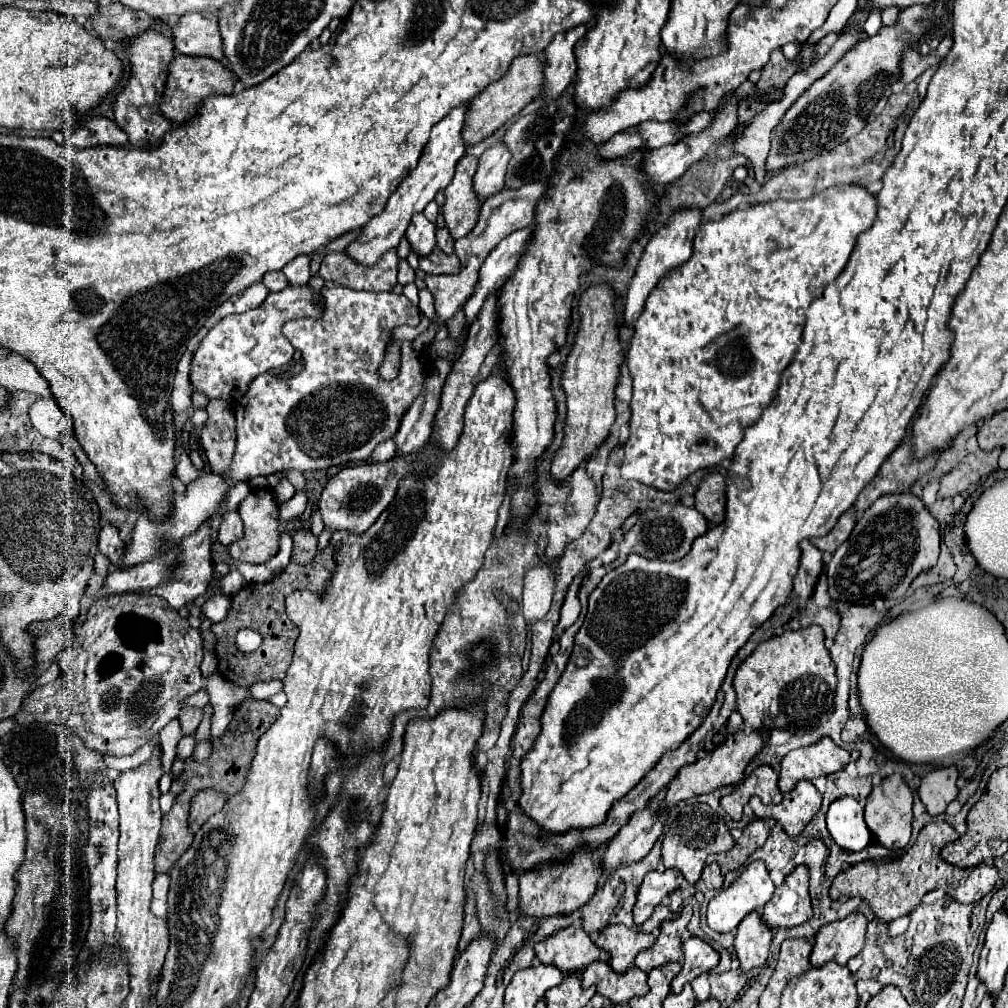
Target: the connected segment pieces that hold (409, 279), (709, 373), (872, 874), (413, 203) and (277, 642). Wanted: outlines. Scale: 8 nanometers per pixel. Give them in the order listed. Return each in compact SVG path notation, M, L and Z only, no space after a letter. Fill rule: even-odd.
M401 261L399 263L399 283L407 285L407 283L413 283L413 281L415 281L415 271L409 267L407 261Z
M835 185L829 187L809 199L803 201L767 201L767 203L757 203L747 209L739 209L723 217L719 223L703 223L695 235L693 241L693 255L687 263L677 269L667 273L663 281L651 291L643 313L633 325L633 341L631 349L627 351L627 367L633 377L633 399L631 399L631 429L629 429L629 439L623 445L625 455L621 463L621 477L623 479L633 479L643 485L655 487L659 491L675 491L689 475L693 475L699 469L715 467L725 459L731 459L735 453L735 447L739 445L743 437L743 429L747 425L753 425L761 415L767 405L775 399L775 393L779 391L779 381L781 373L787 369L787 365L793 361L799 345L801 345L801 335L803 335L803 325L805 325L805 313L815 297L823 293L823 289L845 269L849 255L855 247L855 241L861 231L869 229L873 225L873 219L877 215L877 199L875 193L867 191L861 185Z
M945 821L927 823L921 829L913 847L903 857L889 863L869 859L869 861L853 865L849 871L841 871L835 877L829 889L829 895L831 899L839 899L839 901L845 901L849 897L861 897L869 903L875 917L879 917L885 923L891 923L899 917L909 915L921 903L923 895L933 889L943 889L947 895L951 895L959 903L977 903L979 899L983 899L987 893L995 889L999 881L999 871L997 867L985 865L985 863L971 869L961 869L943 861L941 849L953 843L957 837L959 833Z
M467 105L455 107L447 117L443 117L431 129L431 137L429 137L429 141L427 141L427 145L425 145L425 149L419 157L419 165L403 179L403 183L399 183L395 193L389 197L389 203L383 209L383 213L373 217L359 231L359 237L347 245L347 249L345 249L347 257L351 257L355 263L365 265L365 267L375 265L383 257L383 253L387 253L387 251L391 251L399 245L399 241L405 237L405 229L407 229L411 217L415 213L423 213L425 205L429 201L433 201L437 191L441 191L449 185L449 181L455 173L457 161L465 155L465 143L461 139L461 127L463 127L465 111L467 111Z
M327 547L325 551L319 551L315 555L315 559L309 565L295 565L289 563L289 567L275 577L269 583L249 583L245 585L239 593L231 595L231 611L229 617L217 625L213 625L213 633L215 633L215 649L217 649L217 659L219 659L219 673L233 681L239 683L243 687L249 687L257 681L271 681L271 679L283 679L289 665L291 665L291 657L293 657L293 647L297 641L297 629L295 625L291 625L291 619L285 613L285 599L287 595L291 595L293 591L311 591L315 595L325 593L331 577L335 573L335 561L333 561L333 549ZM241 629L255 629L257 633L261 633L263 643L261 647L251 653L245 655L241 651L237 651L235 647L235 635Z

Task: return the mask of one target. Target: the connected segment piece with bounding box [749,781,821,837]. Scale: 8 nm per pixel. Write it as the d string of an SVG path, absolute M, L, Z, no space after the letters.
M799 781L779 805L763 805L759 797L751 797L749 805L759 819L775 819L789 837L797 837L819 811L821 793L811 781Z

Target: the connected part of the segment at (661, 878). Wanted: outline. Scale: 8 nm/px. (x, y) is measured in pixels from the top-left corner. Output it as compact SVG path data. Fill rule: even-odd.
M665 869L665 871L649 871L647 877L643 879L639 893L637 893L637 903L633 907L633 919L635 925L645 923L653 909L661 903L665 895L669 895L673 889L681 887L683 875L675 869Z

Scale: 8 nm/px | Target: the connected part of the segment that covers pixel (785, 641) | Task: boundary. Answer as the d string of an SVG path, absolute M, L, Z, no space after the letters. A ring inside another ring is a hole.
M809 625L799 631L785 631L781 635L775 635L767 641L763 641L755 653L751 653L737 669L733 679L733 689L737 693L737 711L749 723L753 729L761 729L767 725L769 729L785 727L785 729L797 729L799 733L805 733L811 727L817 727L819 721L833 709L833 697L835 697L835 665L829 657L827 647L823 645L823 629L819 625Z

